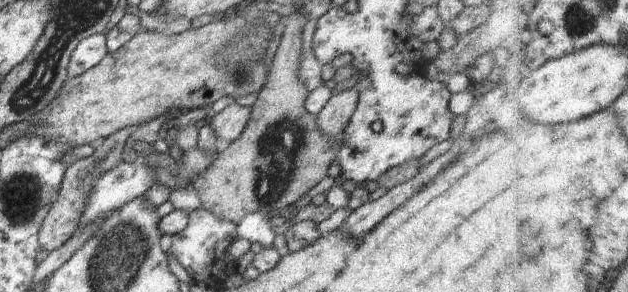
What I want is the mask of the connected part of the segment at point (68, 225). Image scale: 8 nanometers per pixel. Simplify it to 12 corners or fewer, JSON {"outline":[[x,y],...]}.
{"outline":[[138,127],[110,135],[63,176],[38,231],[52,252],[78,229],[96,181],[122,162]]}

